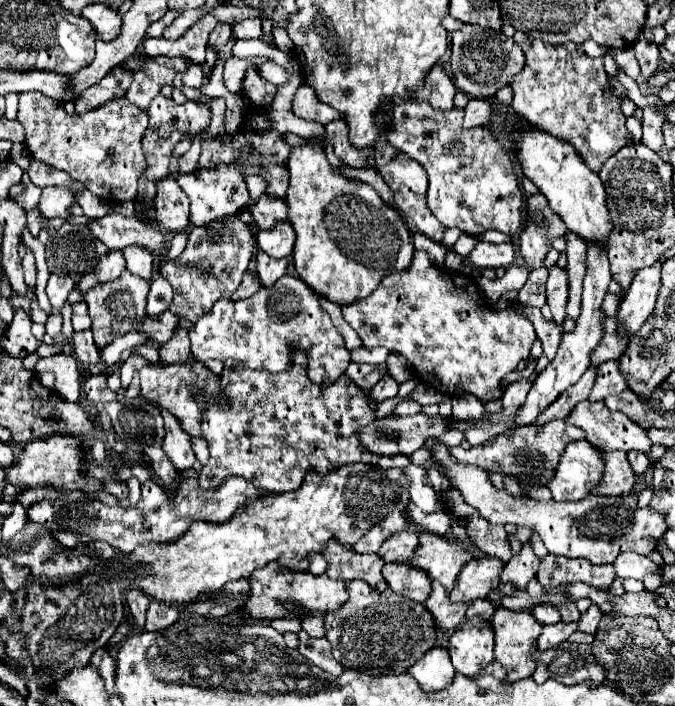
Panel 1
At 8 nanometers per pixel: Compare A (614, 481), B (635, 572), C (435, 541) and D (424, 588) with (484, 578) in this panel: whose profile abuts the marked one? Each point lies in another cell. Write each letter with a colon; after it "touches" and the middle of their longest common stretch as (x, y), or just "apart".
A: apart
B: apart
C: touches (458, 574)
D: apart

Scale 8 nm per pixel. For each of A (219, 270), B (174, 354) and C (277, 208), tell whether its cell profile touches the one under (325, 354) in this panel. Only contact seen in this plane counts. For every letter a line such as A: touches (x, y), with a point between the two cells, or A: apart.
A: touches (212, 307)
B: touches (190, 346)
C: apart

